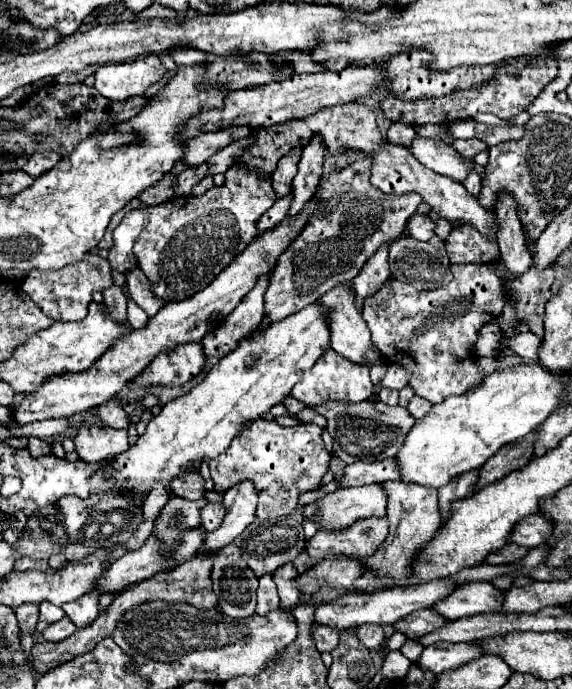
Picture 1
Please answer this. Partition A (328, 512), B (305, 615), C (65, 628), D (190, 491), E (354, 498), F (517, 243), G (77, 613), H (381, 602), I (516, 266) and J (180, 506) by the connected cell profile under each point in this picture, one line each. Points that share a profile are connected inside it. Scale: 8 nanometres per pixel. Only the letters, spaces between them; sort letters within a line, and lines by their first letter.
A E
B
C
D
F I
G
H
J

